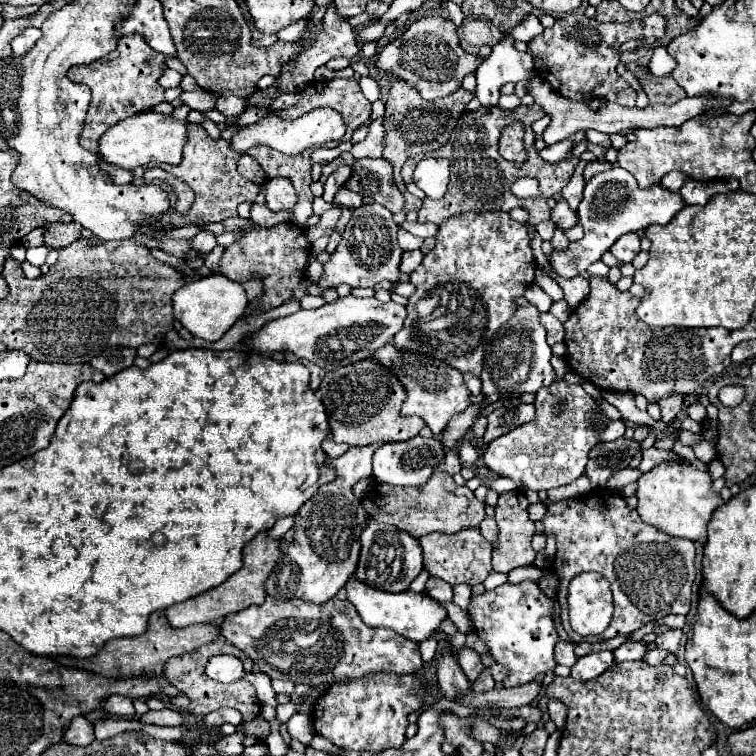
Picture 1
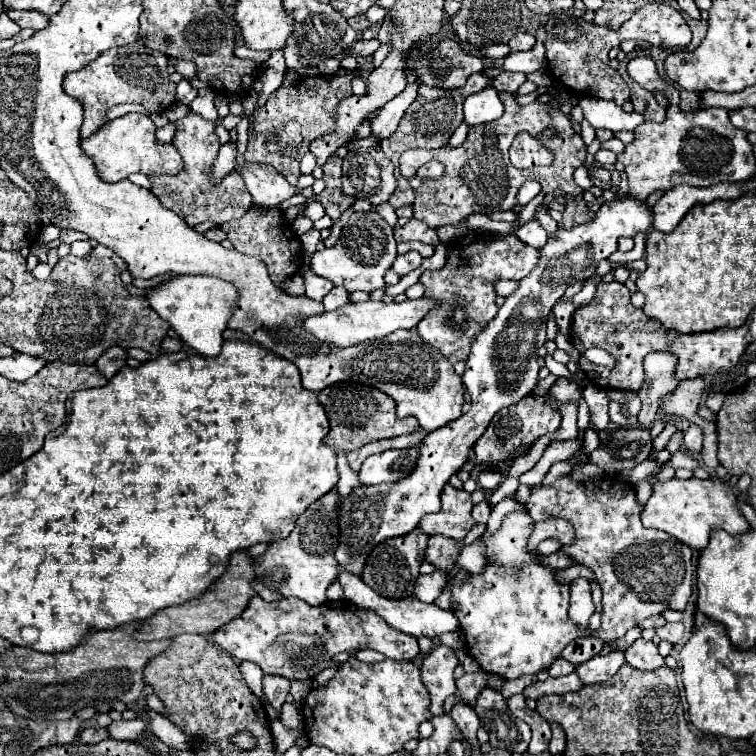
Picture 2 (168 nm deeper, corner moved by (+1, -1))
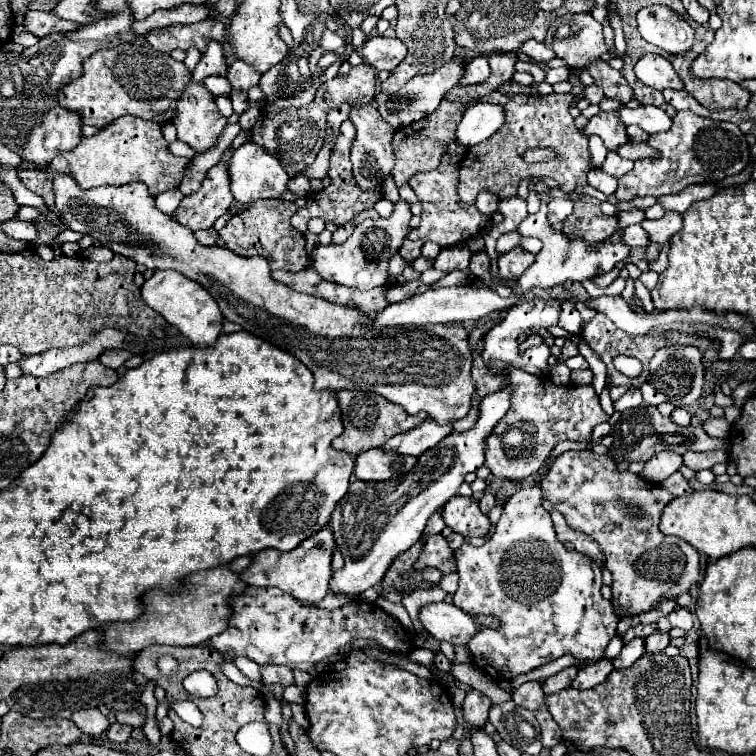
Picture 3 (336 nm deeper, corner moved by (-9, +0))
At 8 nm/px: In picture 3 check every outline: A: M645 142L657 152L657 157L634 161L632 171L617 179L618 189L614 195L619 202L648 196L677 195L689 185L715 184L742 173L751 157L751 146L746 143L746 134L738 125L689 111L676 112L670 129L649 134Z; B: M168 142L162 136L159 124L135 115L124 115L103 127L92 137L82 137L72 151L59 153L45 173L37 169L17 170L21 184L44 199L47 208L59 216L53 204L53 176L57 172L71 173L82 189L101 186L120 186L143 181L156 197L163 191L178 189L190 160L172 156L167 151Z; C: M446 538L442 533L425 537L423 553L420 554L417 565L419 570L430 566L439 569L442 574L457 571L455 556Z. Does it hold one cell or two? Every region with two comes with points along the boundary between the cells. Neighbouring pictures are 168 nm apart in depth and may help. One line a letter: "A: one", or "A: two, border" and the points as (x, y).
A: one
B: one
C: one

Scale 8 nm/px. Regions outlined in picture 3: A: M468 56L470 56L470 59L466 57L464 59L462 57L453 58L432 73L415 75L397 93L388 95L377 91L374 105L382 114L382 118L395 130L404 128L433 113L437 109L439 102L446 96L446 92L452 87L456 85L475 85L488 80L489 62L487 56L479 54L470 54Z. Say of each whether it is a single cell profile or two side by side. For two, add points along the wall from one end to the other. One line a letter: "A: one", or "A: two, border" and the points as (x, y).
A: two, border (463, 59), (462, 70), (458, 79), (459, 84)

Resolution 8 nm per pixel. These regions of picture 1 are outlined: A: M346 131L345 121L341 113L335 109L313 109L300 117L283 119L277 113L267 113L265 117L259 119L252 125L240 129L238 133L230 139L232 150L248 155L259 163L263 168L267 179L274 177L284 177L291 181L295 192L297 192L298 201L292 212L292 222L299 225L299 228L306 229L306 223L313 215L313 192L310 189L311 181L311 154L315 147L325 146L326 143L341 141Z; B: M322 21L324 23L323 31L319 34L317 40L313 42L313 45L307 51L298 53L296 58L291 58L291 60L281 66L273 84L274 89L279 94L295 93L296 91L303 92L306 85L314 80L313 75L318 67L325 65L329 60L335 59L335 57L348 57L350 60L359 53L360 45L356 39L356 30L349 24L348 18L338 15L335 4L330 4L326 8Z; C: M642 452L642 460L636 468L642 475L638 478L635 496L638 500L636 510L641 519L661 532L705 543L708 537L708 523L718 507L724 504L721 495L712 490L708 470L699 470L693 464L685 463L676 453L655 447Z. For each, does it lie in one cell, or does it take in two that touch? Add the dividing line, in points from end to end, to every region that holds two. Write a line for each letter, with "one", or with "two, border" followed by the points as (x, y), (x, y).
A: two, border (314, 148), (310, 146), (302, 152), (287, 154), (270, 146), (256, 145), (247, 151)
B: one
C: two, border (681, 459), (656, 464), (642, 474)

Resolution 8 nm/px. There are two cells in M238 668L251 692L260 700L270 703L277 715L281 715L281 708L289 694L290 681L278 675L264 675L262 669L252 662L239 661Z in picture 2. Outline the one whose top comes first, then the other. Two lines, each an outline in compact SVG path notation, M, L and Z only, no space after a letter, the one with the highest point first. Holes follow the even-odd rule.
M239 661L238 668L241 673L241 678L246 682L246 685L250 688L251 692L260 700L265 702L262 677L265 676L257 665L252 662Z
M265 675L262 677L262 686L265 702L270 703L272 708L277 711L277 715L281 715L281 708L286 703L286 697L290 690L290 681L278 675Z

